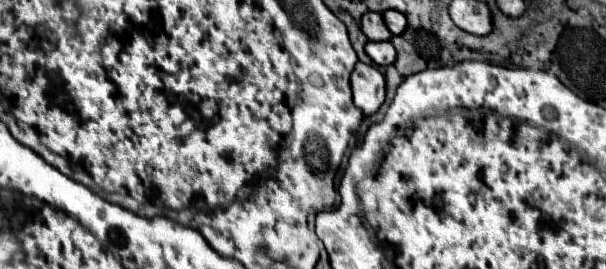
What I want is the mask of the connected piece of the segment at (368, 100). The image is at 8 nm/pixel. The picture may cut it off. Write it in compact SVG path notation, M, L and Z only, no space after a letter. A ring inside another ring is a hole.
M357 61L351 73L351 89L353 89L355 105L365 115L375 113L385 101L385 77L373 65Z

